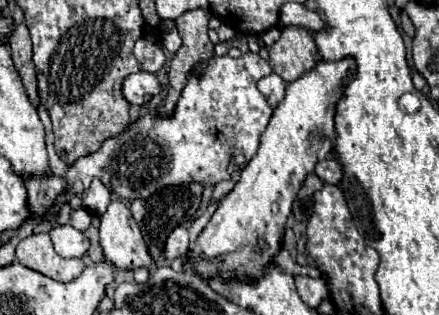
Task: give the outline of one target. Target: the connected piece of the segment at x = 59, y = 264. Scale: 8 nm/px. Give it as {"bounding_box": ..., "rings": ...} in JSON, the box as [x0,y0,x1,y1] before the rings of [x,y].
{"bounding_box":[16,234,86,282],"rings":[[[36,234],[24,238],[16,246],[16,258],[26,268],[32,268],[36,272],[42,272],[44,276],[58,280],[58,282],[70,282],[86,268],[82,258],[66,260],[54,252],[54,246],[50,242],[48,234]]]}

